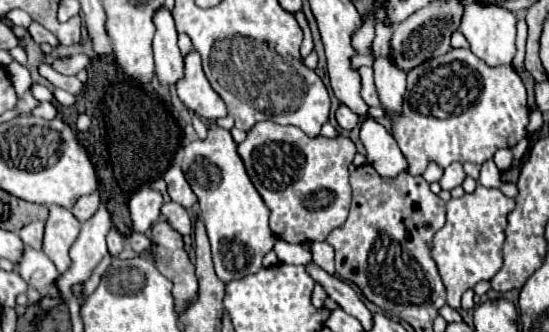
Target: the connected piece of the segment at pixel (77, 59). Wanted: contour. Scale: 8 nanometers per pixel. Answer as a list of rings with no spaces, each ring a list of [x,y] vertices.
[[[71,55],[71,57],[59,57],[51,63],[55,71],[61,71],[61,75],[77,75],[81,69],[87,67],[85,55]]]

